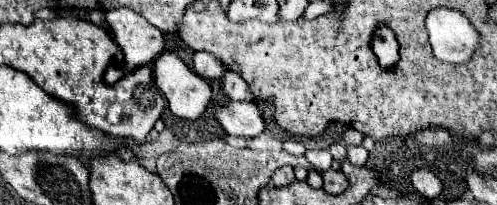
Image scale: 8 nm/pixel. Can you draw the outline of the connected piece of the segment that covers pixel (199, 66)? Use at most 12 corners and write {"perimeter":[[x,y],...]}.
{"perimeter":[[195,52],[193,68],[207,80],[227,70],[215,56]]}

